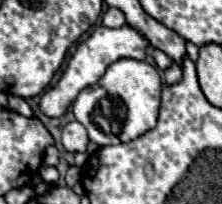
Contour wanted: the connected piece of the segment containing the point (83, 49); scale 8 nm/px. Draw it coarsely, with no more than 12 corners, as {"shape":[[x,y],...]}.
{"shape":[[129,25],[95,27],[77,45],[41,111],[61,117],[113,61],[145,59],[147,39]]}

